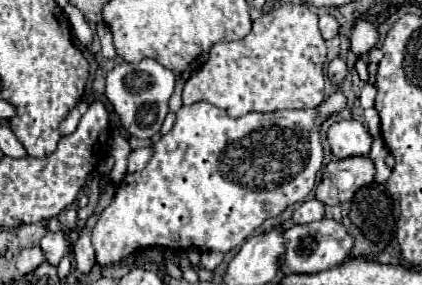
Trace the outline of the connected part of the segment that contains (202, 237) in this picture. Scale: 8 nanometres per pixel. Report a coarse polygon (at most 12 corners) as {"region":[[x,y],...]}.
{"region":[[181,107],[91,235],[227,253],[315,187],[313,109]]}

